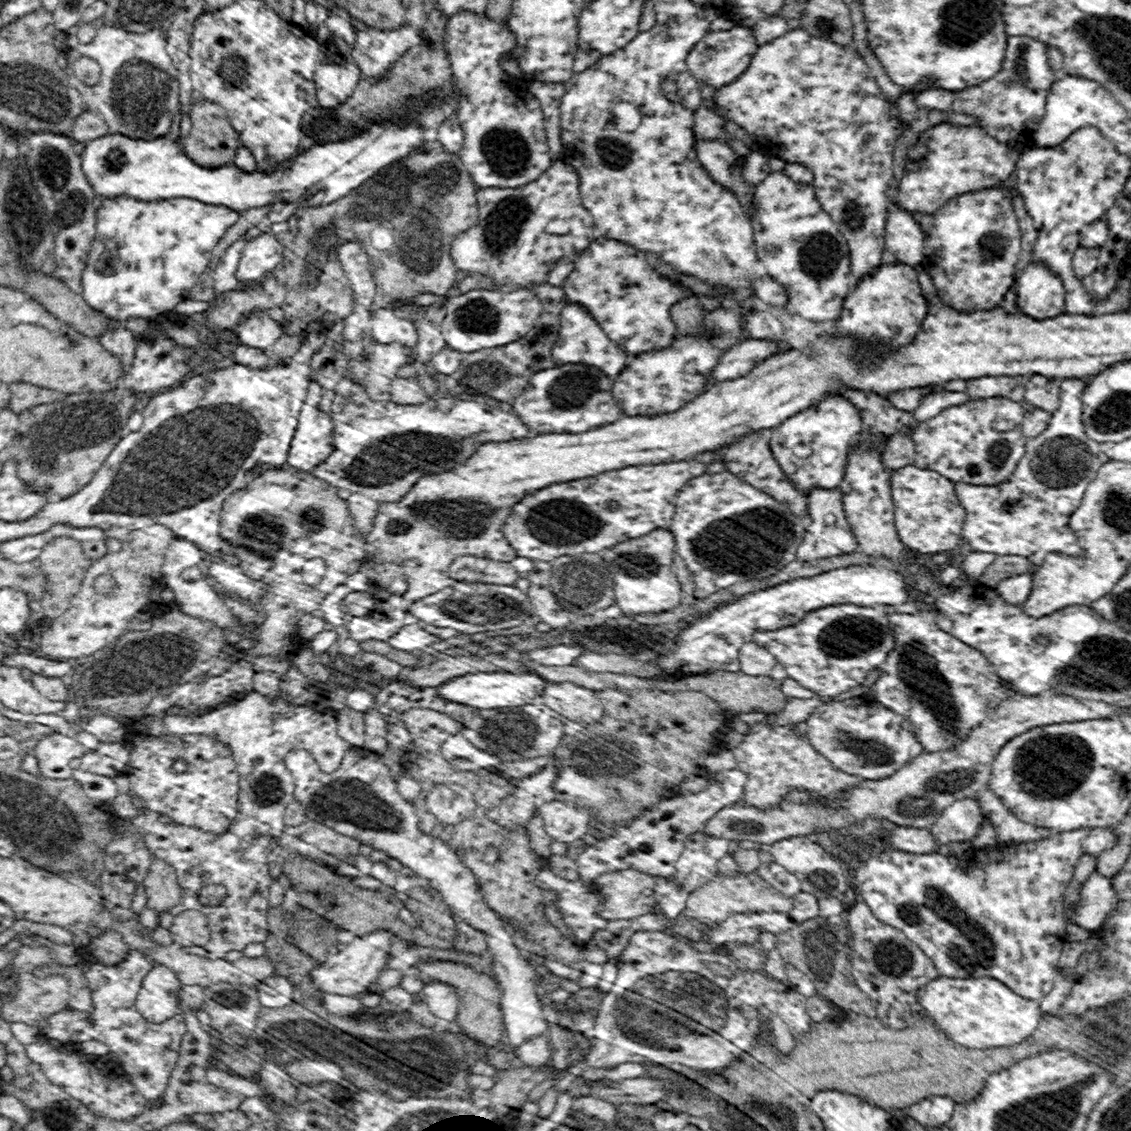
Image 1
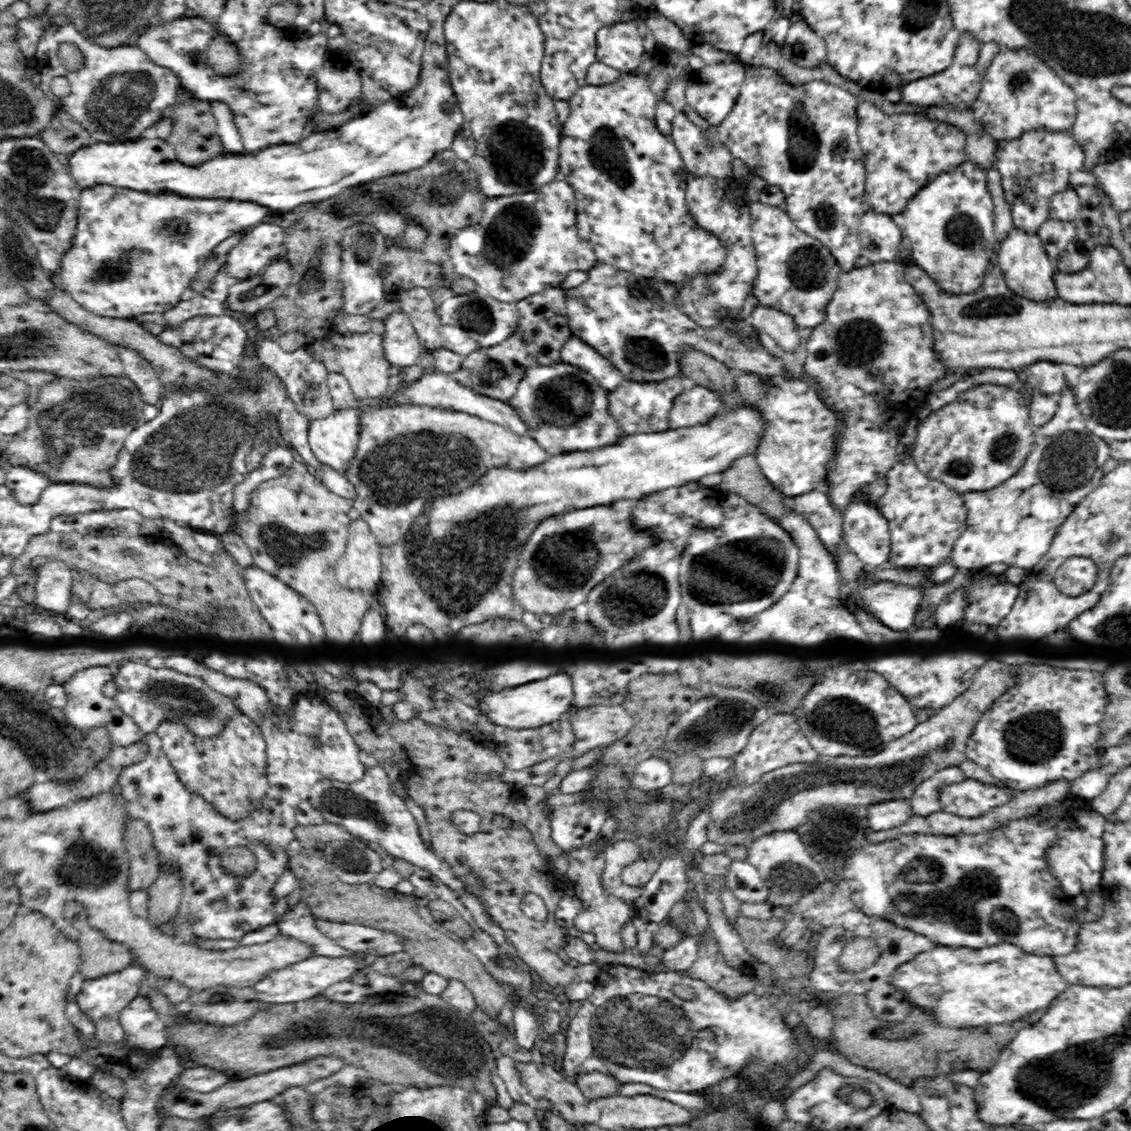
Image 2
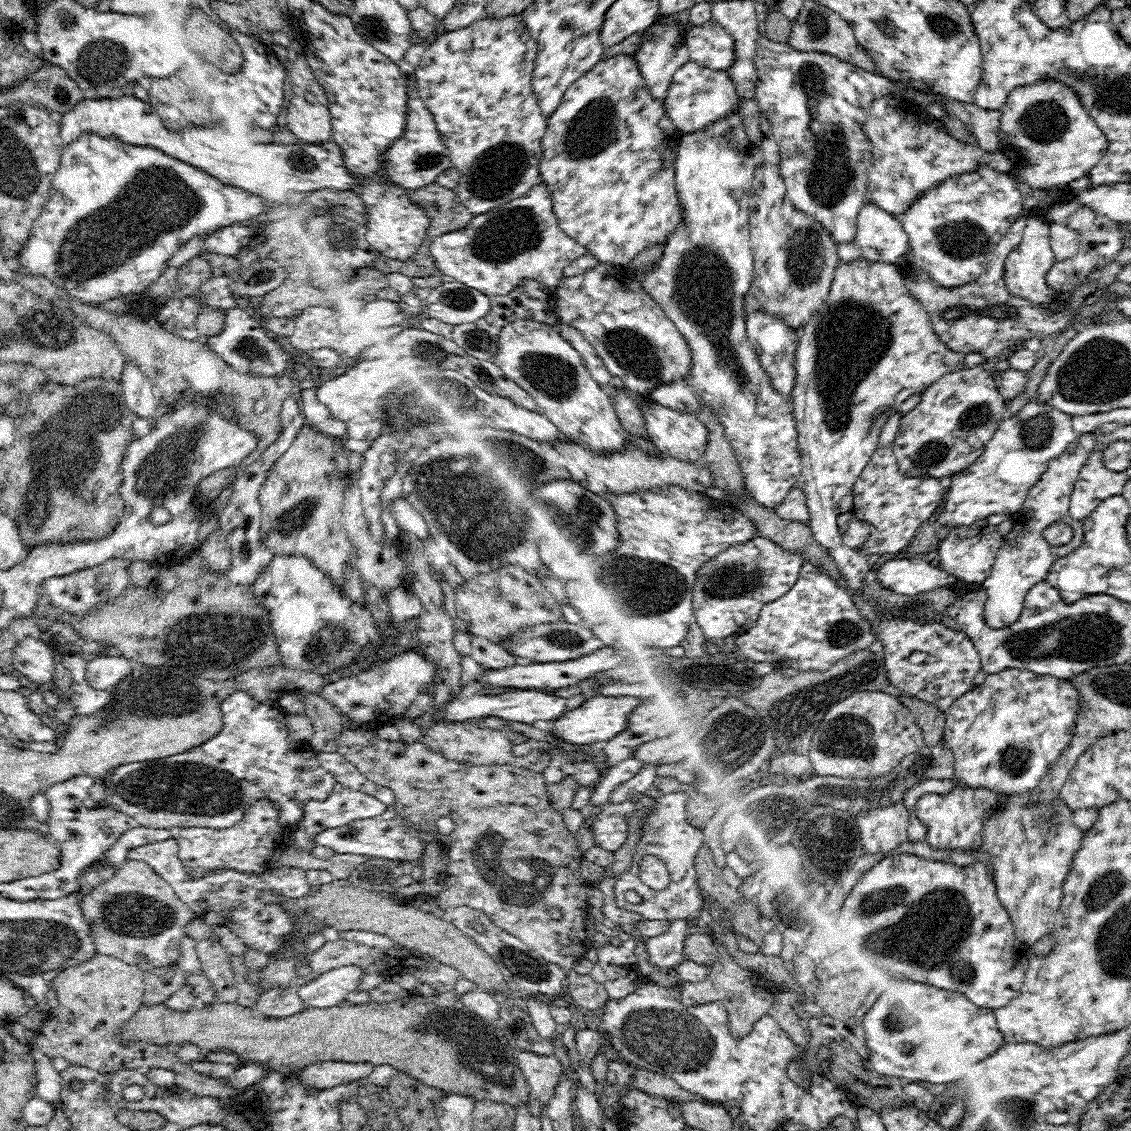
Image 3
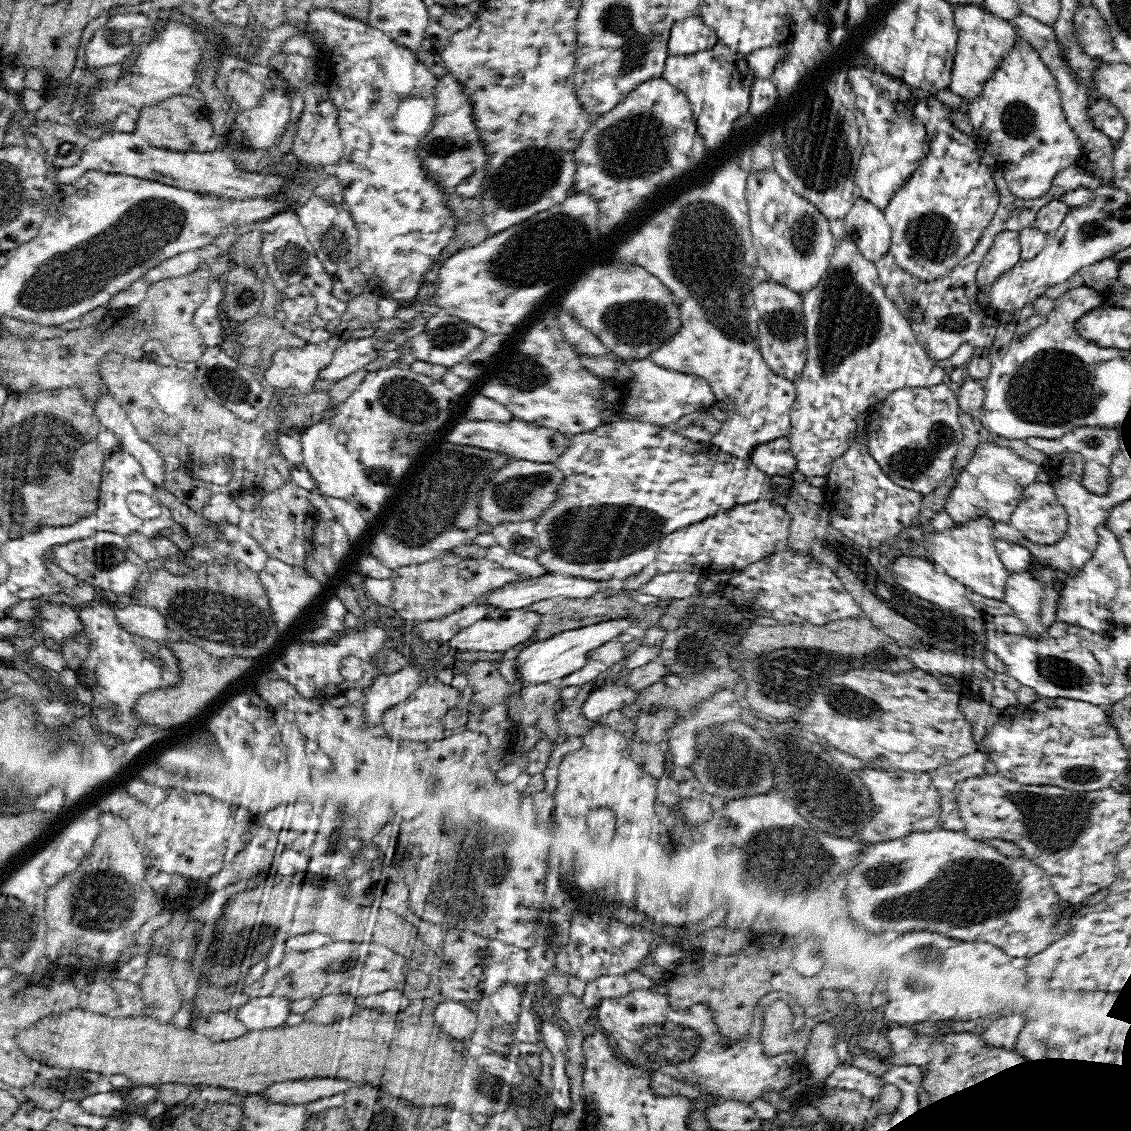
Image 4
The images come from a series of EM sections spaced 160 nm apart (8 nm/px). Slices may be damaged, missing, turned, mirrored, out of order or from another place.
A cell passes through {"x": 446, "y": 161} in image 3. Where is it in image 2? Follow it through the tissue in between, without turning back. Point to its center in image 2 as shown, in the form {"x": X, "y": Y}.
{"x": 395, "y": 139}

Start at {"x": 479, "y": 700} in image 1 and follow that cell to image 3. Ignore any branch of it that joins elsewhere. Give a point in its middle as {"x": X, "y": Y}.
{"x": 603, "y": 718}

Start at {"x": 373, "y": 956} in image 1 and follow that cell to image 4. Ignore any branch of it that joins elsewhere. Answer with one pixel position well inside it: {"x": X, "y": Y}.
{"x": 269, "y": 1013}

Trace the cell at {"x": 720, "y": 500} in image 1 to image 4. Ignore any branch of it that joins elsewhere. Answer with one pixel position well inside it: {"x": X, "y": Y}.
{"x": 720, "y": 545}

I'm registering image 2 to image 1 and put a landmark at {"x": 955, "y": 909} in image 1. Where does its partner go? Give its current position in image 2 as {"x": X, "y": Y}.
{"x": 960, "y": 880}

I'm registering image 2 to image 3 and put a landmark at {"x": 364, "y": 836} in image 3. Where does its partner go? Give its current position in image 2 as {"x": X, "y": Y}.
{"x": 338, "y": 808}

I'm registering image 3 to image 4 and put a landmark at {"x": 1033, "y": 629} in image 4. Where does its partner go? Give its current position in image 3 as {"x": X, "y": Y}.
{"x": 998, "y": 598}

